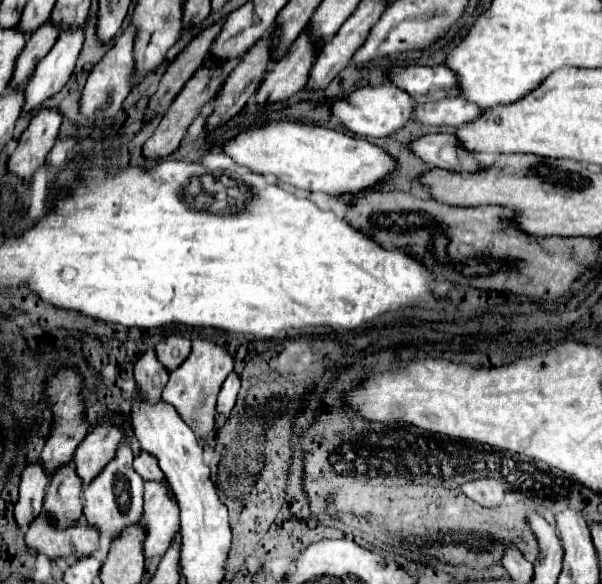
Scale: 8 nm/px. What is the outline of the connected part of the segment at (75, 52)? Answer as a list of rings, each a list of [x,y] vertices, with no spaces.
[[[86,24],[62,32],[52,50],[38,62],[32,78],[26,84],[26,110],[36,110],[46,98],[56,94],[72,76],[76,60],[84,44]]]

